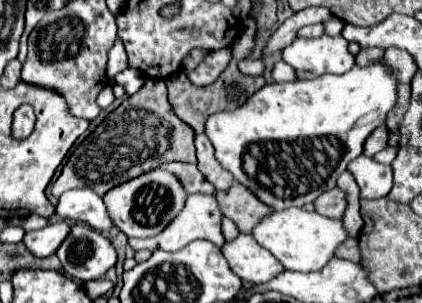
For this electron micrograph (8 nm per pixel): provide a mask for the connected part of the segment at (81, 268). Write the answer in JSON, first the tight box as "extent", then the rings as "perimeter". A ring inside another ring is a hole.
{"extent":[57,223,117,283],"perimeter":[[[83,223],[71,225],[67,239],[63,239],[57,249],[57,257],[63,271],[83,283],[105,277],[105,273],[117,263],[117,251],[111,241]]]}

